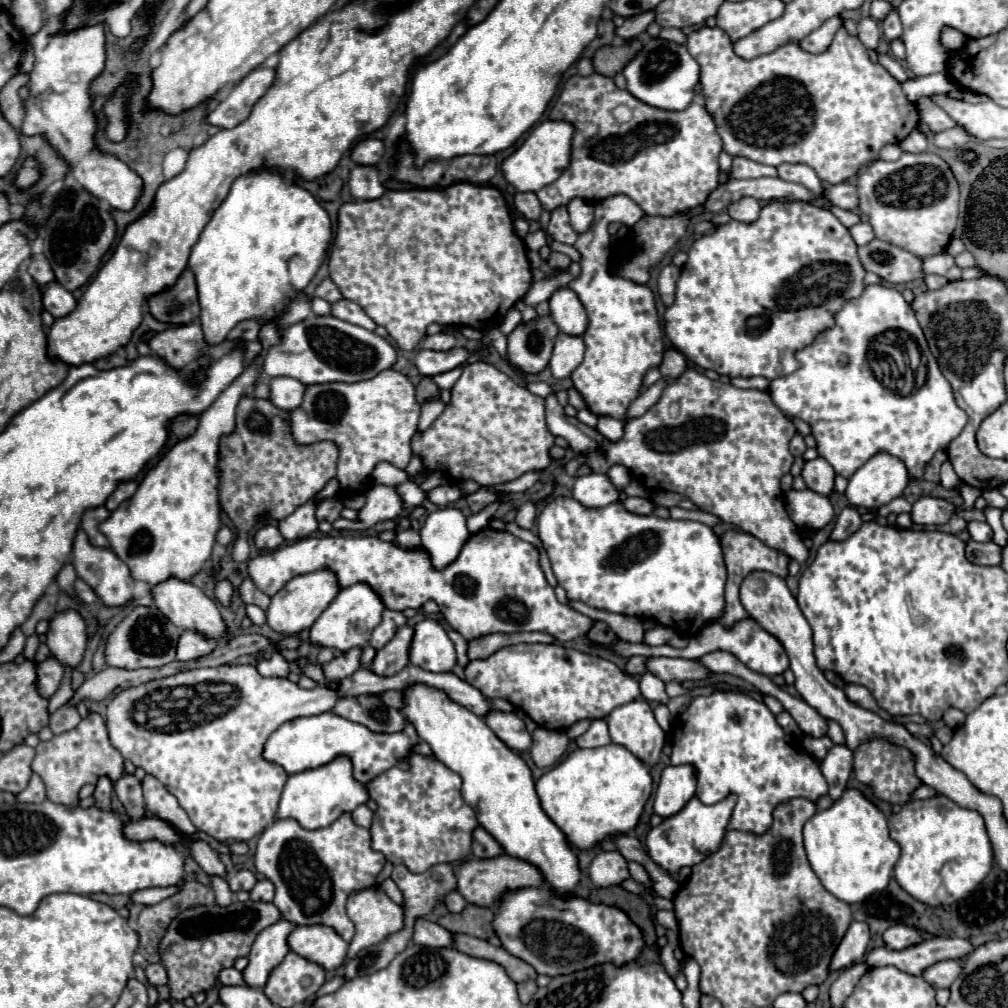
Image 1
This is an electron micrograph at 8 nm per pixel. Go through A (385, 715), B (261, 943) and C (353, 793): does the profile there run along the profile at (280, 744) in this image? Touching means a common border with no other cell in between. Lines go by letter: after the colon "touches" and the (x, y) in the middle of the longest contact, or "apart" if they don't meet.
A: touches (366, 725)
B: apart
C: touches (331, 761)

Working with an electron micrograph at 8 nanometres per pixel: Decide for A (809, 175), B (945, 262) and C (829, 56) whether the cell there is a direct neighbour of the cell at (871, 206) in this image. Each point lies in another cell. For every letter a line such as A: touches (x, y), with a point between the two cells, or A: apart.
A: apart
B: touches (932, 255)
C: touches (864, 167)

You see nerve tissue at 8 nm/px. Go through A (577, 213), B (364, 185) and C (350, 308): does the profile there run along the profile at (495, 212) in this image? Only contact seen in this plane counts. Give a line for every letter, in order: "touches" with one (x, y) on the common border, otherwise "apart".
A: apart
B: touches (370, 199)
C: touches (361, 309)

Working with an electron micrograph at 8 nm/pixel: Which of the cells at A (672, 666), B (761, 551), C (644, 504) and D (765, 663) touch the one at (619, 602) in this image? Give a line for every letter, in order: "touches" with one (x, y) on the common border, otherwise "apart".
A: apart
B: touches (726, 579)
C: touches (633, 512)
D: touches (701, 626)

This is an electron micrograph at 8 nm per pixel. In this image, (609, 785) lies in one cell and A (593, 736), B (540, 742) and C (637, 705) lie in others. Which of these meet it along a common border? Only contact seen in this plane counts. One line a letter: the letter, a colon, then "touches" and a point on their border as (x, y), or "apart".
A: touches (595, 747)
B: touches (556, 763)
C: touches (632, 753)

